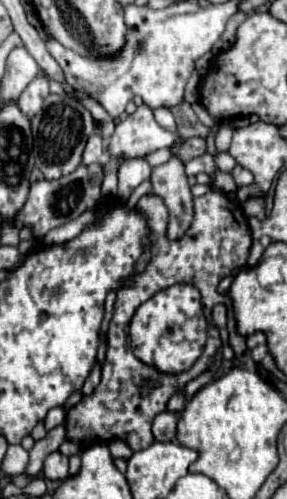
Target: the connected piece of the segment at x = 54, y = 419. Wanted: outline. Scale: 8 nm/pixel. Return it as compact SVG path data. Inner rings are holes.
M62 406L52 408L52 410L48 412L48 416L44 418L44 428L46 428L46 430L56 428L56 426L64 424L64 418L66 418L66 412L64 412L64 408L62 408Z

